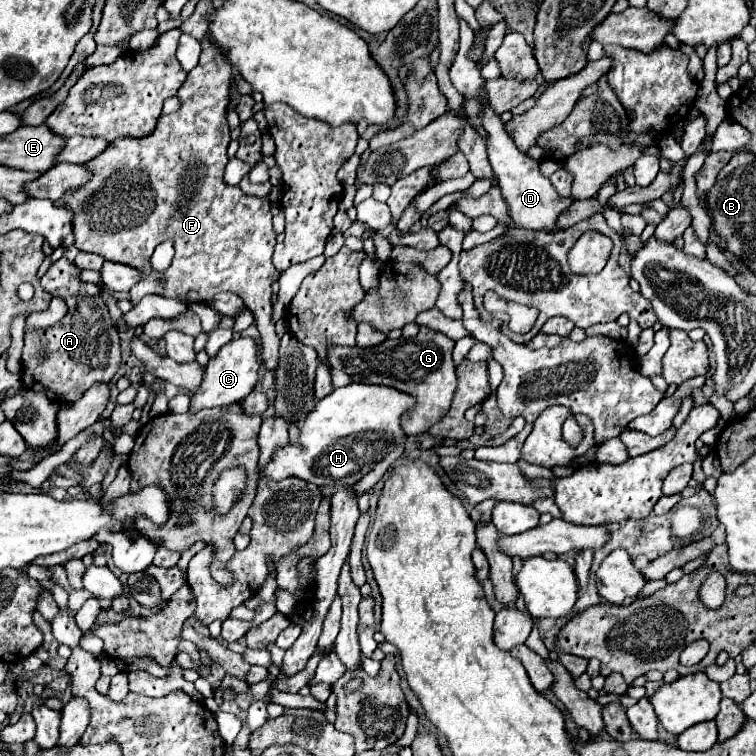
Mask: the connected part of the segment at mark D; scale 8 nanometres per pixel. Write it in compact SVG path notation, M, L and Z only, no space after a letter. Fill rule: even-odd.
M484 107L484 117L482 117L482 127L488 131L488 159L490 165L496 173L498 185L502 189L502 195L510 207L510 217L516 223L516 227L524 227L524 229L536 229L536 231L554 231L554 223L556 217L570 205L570 197L558 197L558 193L554 191L552 183L540 175L538 167L540 163L536 159L532 159L530 155L522 153L514 141L508 137L508 133L504 131L504 123L500 121L500 117L496 113L492 113L488 107Z

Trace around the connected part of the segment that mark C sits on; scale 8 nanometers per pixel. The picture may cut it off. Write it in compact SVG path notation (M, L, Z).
M238 337L238 339L228 341L220 349L220 353L214 359L210 359L206 373L204 373L204 381L202 381L200 389L192 395L190 411L196 413L198 409L228 407L228 405L244 401L252 393L252 389L258 381L258 369L260 369L258 357L260 357L260 347L252 337Z

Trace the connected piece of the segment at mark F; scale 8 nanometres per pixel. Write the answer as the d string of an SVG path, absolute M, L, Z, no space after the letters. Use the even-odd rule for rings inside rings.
M206 35L204 41L202 41L202 55L200 55L198 65L188 73L184 85L178 91L178 99L182 103L180 109L176 113L172 113L172 115L162 115L160 121L158 121L156 131L150 137L142 137L142 139L120 137L112 145L108 145L108 149L104 153L100 153L98 157L94 157L92 161L88 161L88 169L94 173L92 181L88 185L84 185L82 189L74 191L74 193L68 193L66 197L62 197L56 203L58 205L68 205L74 211L74 221L72 221L74 223L74 237L76 237L76 243L74 245L80 251L96 253L96 255L102 255L108 261L132 265L132 267L144 271L144 279L138 285L134 285L134 289L130 289L132 305L138 305L140 299L144 295L150 295L150 293L156 293L156 295L162 295L162 297L168 297L168 299L176 299L176 301L184 301L184 303L210 303L218 293L226 293L226 291L232 291L232 293L240 295L244 299L246 307L254 313L254 323L256 323L256 327L258 327L258 331L262 335L262 359L264 359L264 365L270 371L274 371L276 369L276 361L278 361L278 347L280 347L280 337L274 331L272 301L270 301L270 295L272 295L270 283L280 275L276 271L274 263L272 263L272 251L274 251L274 243L276 243L276 231L272 227L272 211L270 211L270 199L268 197L252 197L252 195L242 193L242 189L238 185L224 183L224 169L226 169L226 163L228 163L226 149L228 149L228 143L230 143L230 127L228 127L228 121L226 121L226 107L228 107L230 83L232 83L232 65L228 65L228 61L224 61L224 53L220 53L220 49L216 49L216 45L212 45L212 41L208 41L208 35ZM166 239L170 239L174 243L176 255L172 259L170 269L166 269L164 273L160 273L160 271L154 271L152 269L150 257L152 257L156 245L160 245Z

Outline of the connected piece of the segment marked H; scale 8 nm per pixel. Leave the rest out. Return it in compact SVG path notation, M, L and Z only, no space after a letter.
M352 383L334 389L328 397L316 403L312 413L308 413L304 425L300 427L298 443L290 441L290 445L278 449L272 455L264 475L276 481L292 475L314 483L320 489L352 485L370 473L374 465L382 461L392 449L406 445L408 435L400 425L400 417L408 413L412 405L416 405L414 397L408 397L408 393L400 393L398 389L390 387Z

